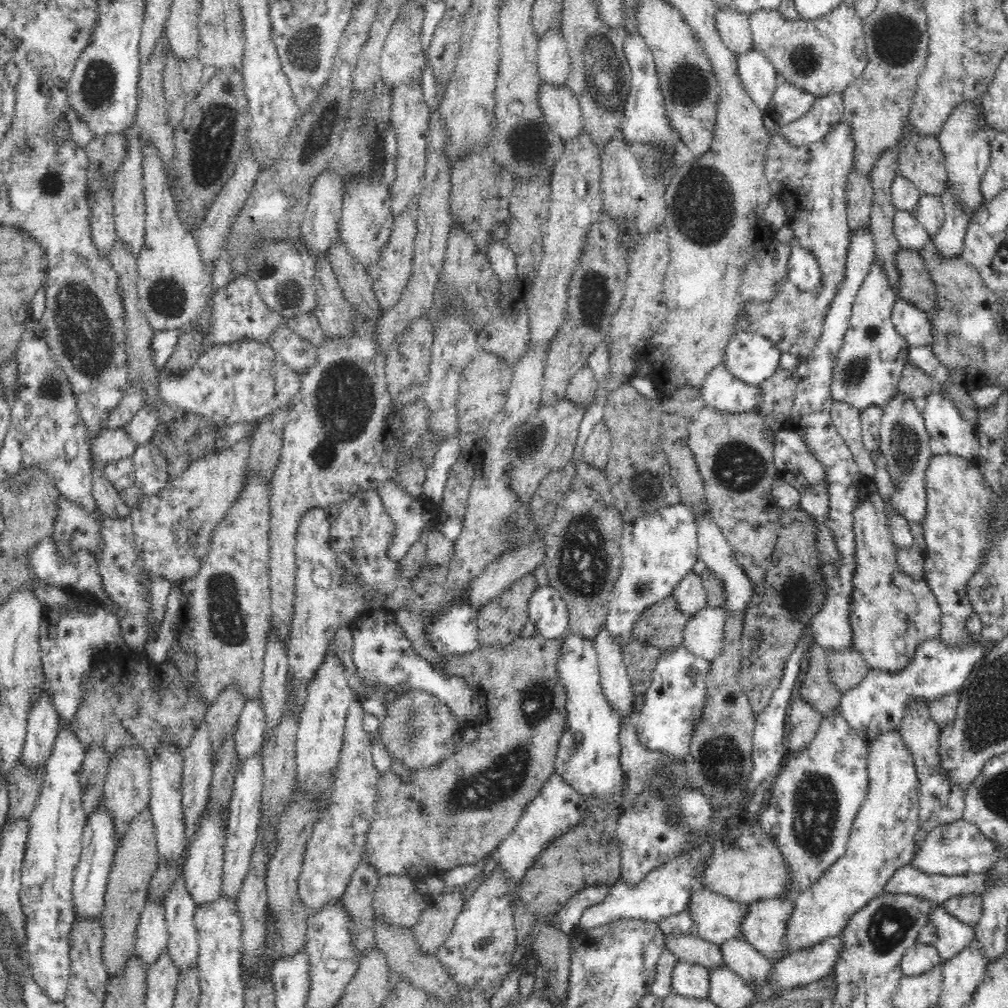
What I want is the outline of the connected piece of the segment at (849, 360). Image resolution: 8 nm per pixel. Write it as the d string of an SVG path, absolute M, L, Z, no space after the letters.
M875 259L868 276L857 292L848 330L842 342L842 348L838 352L838 358L836 358L833 382L831 383L833 401L848 403L858 411L868 408L870 405L884 408L890 397L899 391L899 383L905 372L906 364L900 364L898 358L900 358L900 352L909 350L910 346L906 339L896 332L892 322L892 308L894 308L897 298L898 295L892 289L885 269Z

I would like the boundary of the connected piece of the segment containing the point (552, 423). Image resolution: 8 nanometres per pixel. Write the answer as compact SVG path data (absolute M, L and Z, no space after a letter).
M568 399L557 400L553 405L540 405L534 416L527 420L522 430L513 434L512 446L509 448L510 468L507 472L509 487L517 494L522 504L529 504L540 482L550 472L564 468L572 461L580 423L590 404L574 404Z

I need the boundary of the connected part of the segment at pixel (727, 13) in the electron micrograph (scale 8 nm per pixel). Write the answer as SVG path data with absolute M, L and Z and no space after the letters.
M730 6L718 9L714 17L715 27L722 43L733 53L748 52L753 47L754 40L748 13Z

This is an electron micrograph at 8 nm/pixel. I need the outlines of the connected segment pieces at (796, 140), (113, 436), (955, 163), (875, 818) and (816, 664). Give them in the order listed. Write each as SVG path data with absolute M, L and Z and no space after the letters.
M828 93L815 96L810 110L796 122L780 126L764 112L764 124L769 133L780 133L792 147L799 147L822 141L830 127L843 119L844 113L843 95Z
M124 427L104 429L91 443L91 458L96 457L98 463L107 465L112 461L132 457L136 447L134 439L130 439Z
M973 101L958 103L946 122L942 125L937 136L944 153L945 167L947 170L947 184L950 191L958 197L958 201L964 205L968 220L973 217L985 201L981 191L981 180L989 167L991 159L991 146L989 141L991 135L988 130L982 129L976 123L976 107Z
M899 730L884 732L869 744L867 769L869 792L854 818L846 855L793 899L794 908L785 934L789 952L814 946L839 934L859 908L884 894L883 888L890 877L898 868L910 865L915 854L920 784L912 754Z
M816 641L807 648L810 651L808 671L801 686L798 686L802 699L811 707L826 716L832 709L840 709L841 693L831 681L827 654Z

